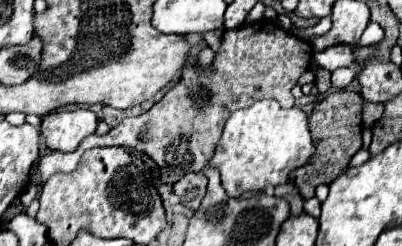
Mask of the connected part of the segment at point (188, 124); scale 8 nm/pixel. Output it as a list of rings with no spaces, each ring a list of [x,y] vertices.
[[[267,19],[245,23],[237,29],[223,33],[221,47],[209,67],[197,67],[187,63],[181,79],[173,85],[161,101],[139,117],[123,119],[121,125],[113,127],[105,135],[89,135],[71,153],[51,151],[39,159],[41,185],[49,175],[57,171],[73,171],[85,149],[93,147],[125,147],[147,153],[159,167],[163,183],[177,183],[185,173],[201,171],[213,157],[215,145],[219,143],[227,117],[241,107],[251,107],[261,99],[277,99],[281,107],[293,107],[291,95],[297,79],[309,69],[313,47],[309,41],[293,37],[289,31],[277,27]]]

